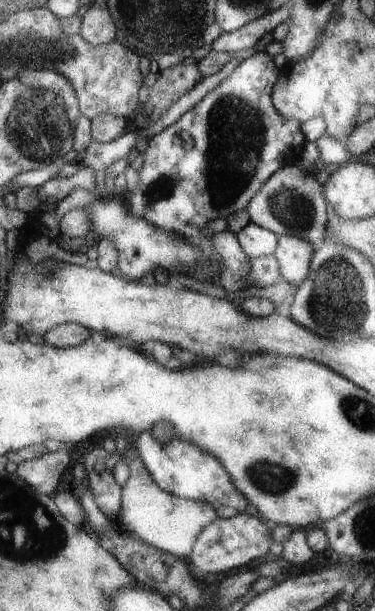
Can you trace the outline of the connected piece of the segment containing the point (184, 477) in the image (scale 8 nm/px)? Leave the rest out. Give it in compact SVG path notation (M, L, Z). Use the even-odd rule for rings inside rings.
M150 432L140 434L140 438L134 440L134 456L142 462L144 470L160 490L178 498L206 502L215 510L218 519L232 518L243 513L248 505L244 496L234 488L232 480L226 478L218 462L212 456L208 458L208 454L196 450L196 446L190 446L188 442L174 438L170 444L160 446L156 440L152 440Z

